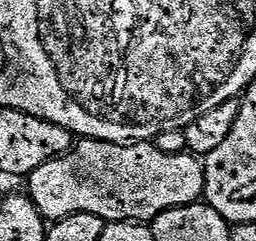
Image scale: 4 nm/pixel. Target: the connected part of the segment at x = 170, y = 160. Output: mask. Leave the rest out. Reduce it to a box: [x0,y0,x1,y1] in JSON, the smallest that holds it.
[28,138,206,222]

